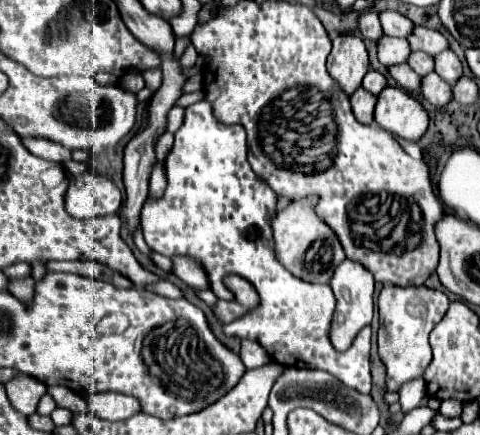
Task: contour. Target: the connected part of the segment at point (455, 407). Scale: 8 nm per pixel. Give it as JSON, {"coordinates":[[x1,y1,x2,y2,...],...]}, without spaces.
{"coordinates":[[447,399,447,401,441,401,441,407,439,411,445,415,445,417,459,417,462,413,463,403,457,401,457,399]]}

